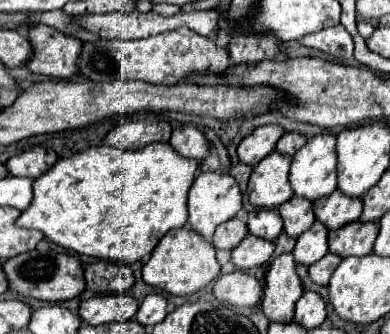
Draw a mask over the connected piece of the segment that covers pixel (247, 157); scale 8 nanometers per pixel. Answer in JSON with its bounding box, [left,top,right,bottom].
[237,125,285,167]

